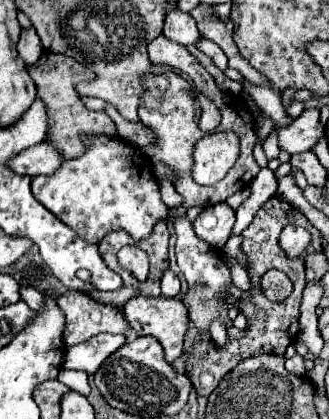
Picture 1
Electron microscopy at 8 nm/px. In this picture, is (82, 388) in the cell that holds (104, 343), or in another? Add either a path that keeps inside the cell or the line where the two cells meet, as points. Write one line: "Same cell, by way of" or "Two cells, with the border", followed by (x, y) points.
Two cells, with the border (62, 369), (73, 369), (83, 371), (86, 372), (88, 375)

